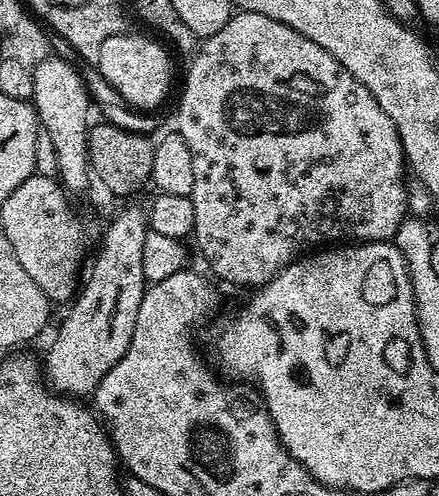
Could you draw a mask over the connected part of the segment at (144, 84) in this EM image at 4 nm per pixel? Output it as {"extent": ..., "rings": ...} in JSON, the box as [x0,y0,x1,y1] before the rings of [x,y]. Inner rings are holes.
{"extent":[94,33,172,113],"rings":[[[121,33],[106,37],[106,41],[102,41],[102,49],[98,49],[94,67],[119,93],[121,100],[125,104],[129,103],[129,108],[137,112],[152,113],[156,111],[155,107],[163,105],[164,98],[172,87],[172,63],[168,60],[169,48],[155,38],[152,40],[144,35],[128,34]]]}

